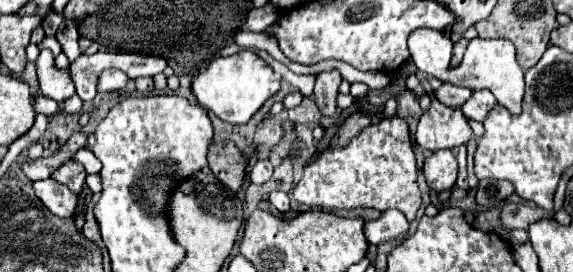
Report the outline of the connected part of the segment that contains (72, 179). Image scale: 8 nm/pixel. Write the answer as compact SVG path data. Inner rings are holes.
M73 158L67 160L65 164L61 164L61 166L51 174L53 180L57 180L59 184L67 184L73 192L81 192L83 182L85 182L85 176L87 176L85 168L83 168L77 160L73 160Z

